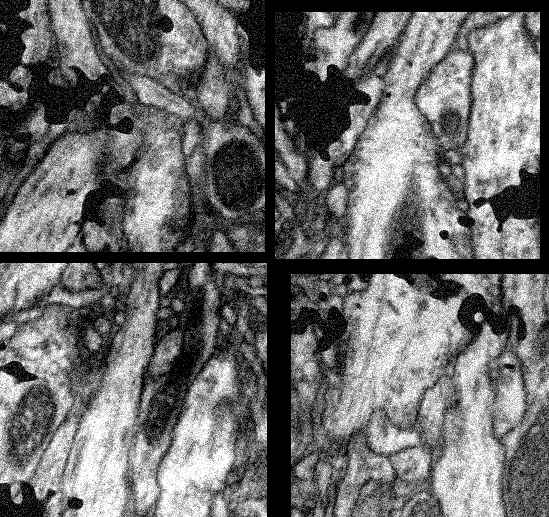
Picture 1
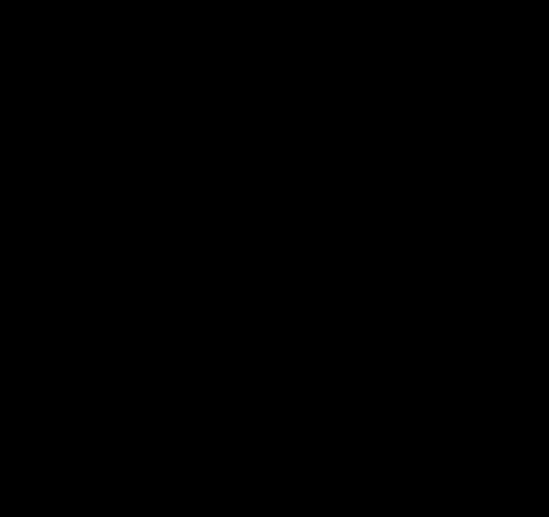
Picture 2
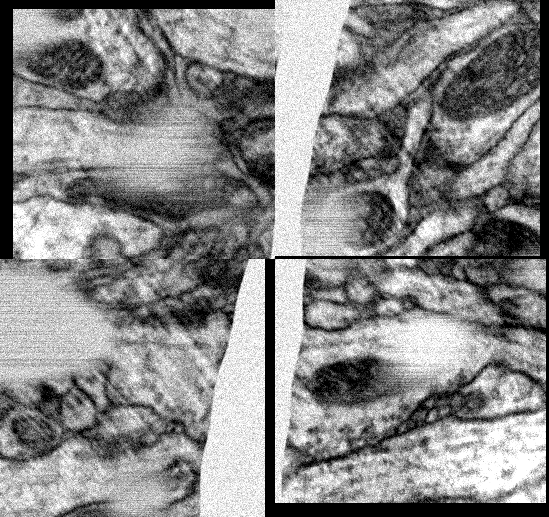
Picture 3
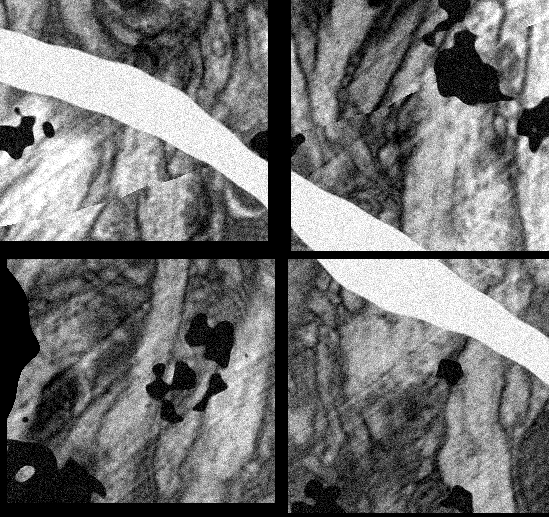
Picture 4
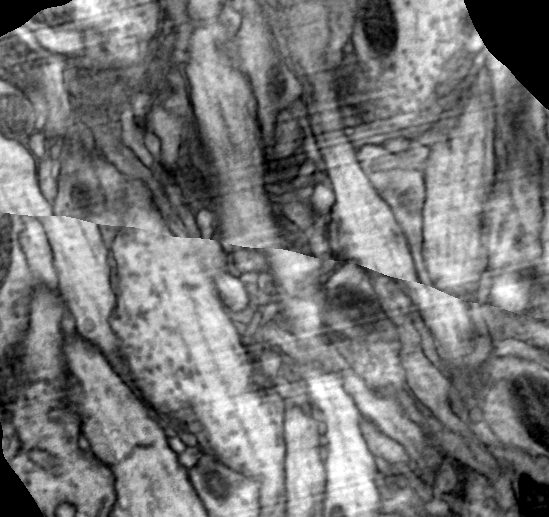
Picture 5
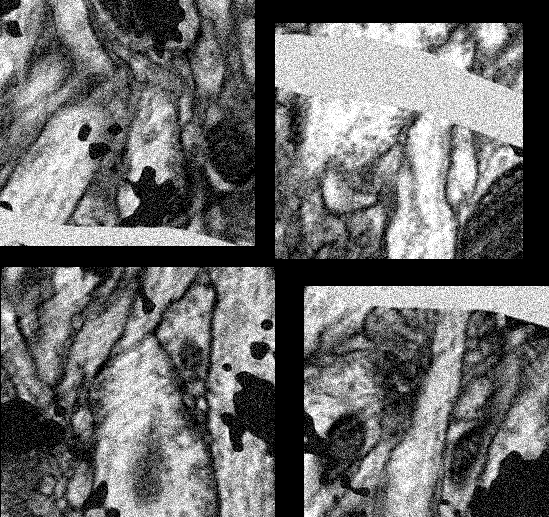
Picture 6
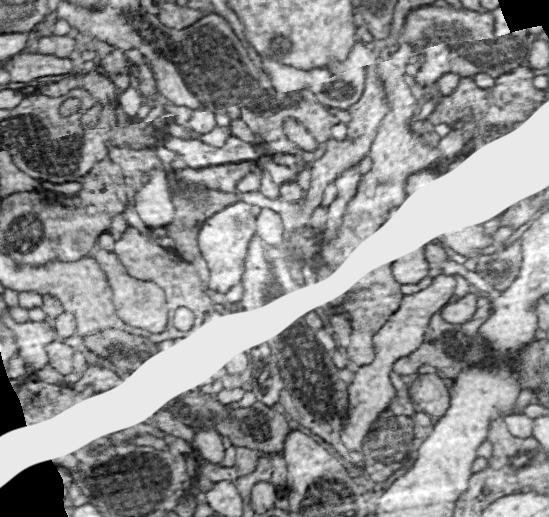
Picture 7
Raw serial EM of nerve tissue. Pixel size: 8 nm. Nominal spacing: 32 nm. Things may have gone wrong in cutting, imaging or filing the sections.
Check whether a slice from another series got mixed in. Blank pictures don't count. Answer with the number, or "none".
7

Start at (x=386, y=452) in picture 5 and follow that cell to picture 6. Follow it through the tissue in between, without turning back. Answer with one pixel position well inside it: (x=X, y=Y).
(x=28, y=312)

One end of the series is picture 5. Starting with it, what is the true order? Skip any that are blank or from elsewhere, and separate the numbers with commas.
5, 4, 6, 1, 3

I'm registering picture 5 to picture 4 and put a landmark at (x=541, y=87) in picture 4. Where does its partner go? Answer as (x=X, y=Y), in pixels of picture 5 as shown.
(x=172, y=484)

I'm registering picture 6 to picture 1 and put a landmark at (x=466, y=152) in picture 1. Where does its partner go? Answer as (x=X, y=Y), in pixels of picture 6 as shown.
(x=208, y=386)

